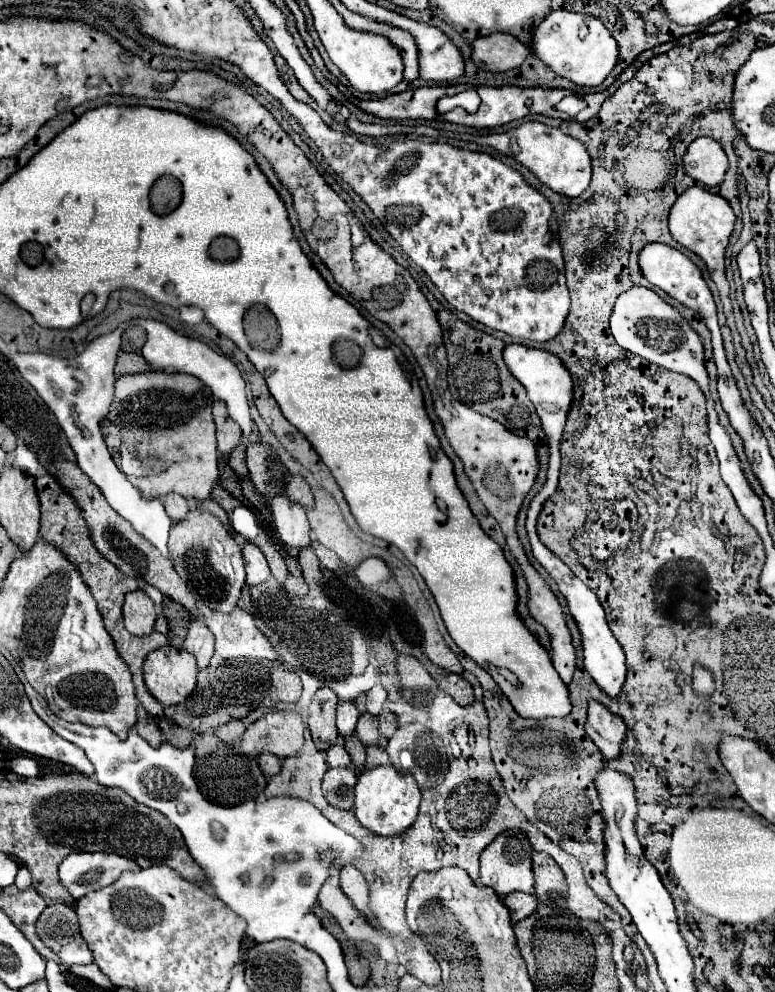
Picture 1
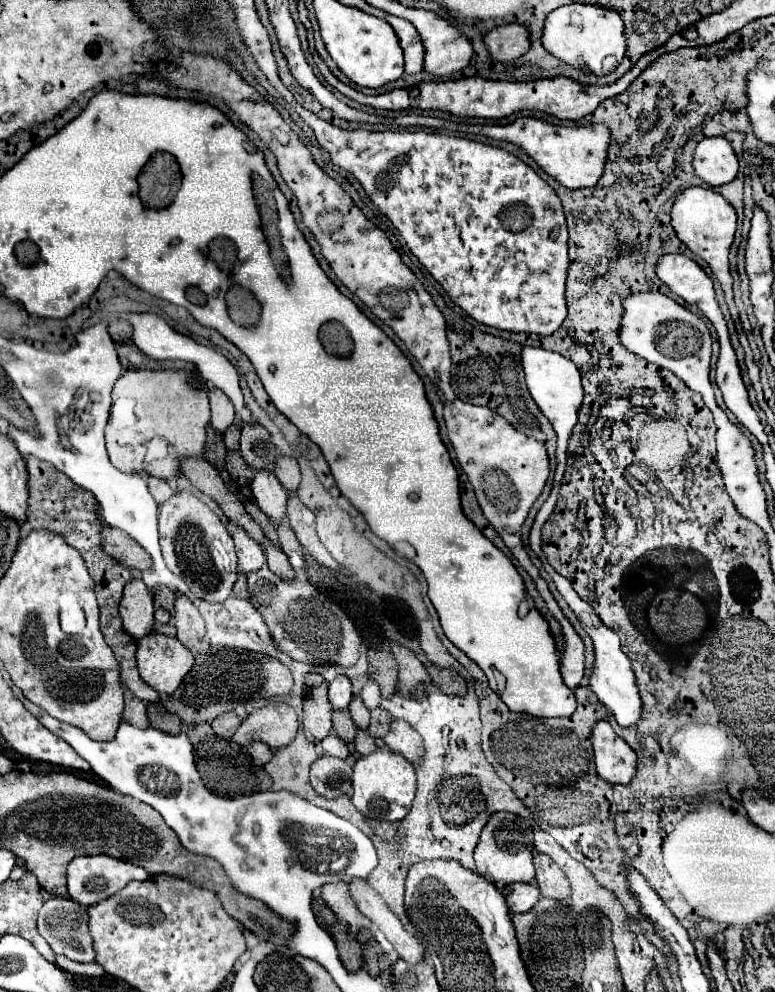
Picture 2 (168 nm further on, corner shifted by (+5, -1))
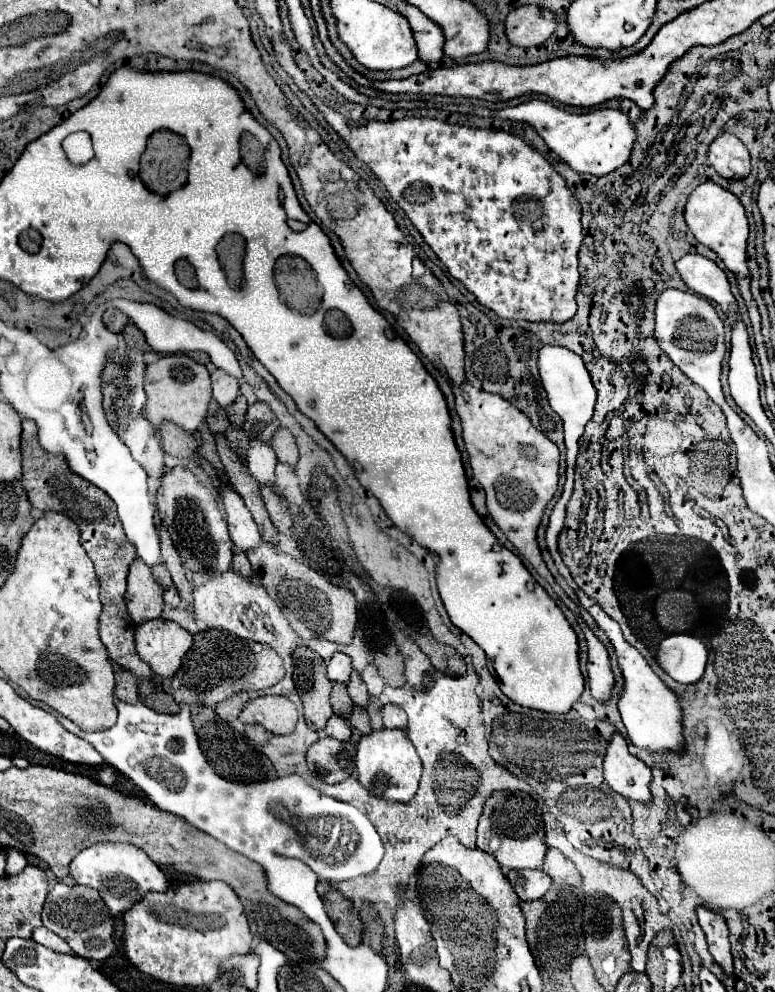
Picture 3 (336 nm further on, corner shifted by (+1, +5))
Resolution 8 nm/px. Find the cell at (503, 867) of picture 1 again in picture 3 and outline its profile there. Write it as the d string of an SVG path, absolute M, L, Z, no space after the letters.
M495 792L487 802L477 826L477 848L491 854L501 868L541 868L545 858L543 814L537 802L525 792Z

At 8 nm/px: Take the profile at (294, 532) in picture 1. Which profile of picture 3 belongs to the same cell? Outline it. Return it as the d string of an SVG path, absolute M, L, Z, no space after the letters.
M257 440L251 442L251 448L247 452L247 468L259 484L275 486L275 466L277 466L277 456L273 448Z

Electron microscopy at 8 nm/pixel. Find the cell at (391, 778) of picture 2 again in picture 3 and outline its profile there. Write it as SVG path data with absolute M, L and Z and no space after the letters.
M377 730L369 736L363 736L357 744L357 780L363 788L369 790L371 796L389 800L389 802L409 802L417 788L421 778L421 760L415 752L415 746L407 738L403 730Z

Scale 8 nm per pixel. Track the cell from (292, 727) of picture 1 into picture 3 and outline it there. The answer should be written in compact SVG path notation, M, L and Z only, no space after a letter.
M261 696L247 702L239 720L261 724L271 734L289 734L297 724L297 708L285 696Z

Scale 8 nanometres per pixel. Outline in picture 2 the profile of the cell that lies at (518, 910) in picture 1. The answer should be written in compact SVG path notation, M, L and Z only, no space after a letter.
M513 882L513 884L507 884L503 894L505 894L509 910L513 914L531 910L539 902L539 898L541 898L539 886L535 882L527 882L527 884L525 882Z

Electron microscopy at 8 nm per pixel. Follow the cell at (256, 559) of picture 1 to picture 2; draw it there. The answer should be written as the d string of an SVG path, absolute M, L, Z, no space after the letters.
M241 526L233 528L231 538L235 542L235 550L237 550L237 558L239 558L239 568L243 572L259 570L259 566L263 564L263 556L265 556L263 548Z

